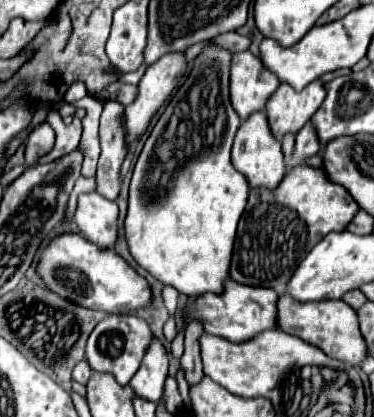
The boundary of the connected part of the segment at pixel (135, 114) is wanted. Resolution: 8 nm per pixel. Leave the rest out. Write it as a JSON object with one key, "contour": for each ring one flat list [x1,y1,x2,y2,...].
{"contour":[[183,52,167,54,167,56,163,56,161,60,157,60,155,64,151,64,147,68,147,72,143,74,143,78,141,78,141,82,137,86,135,100,125,106,125,130,127,130,127,134,125,134,125,148,127,150,131,150,133,142,137,142,145,134,145,130,149,128,151,118,157,114,157,110,163,106,163,102,171,96,171,92,175,90,175,86,181,80,181,76,185,74,185,70,187,70,187,62,183,58]]}

